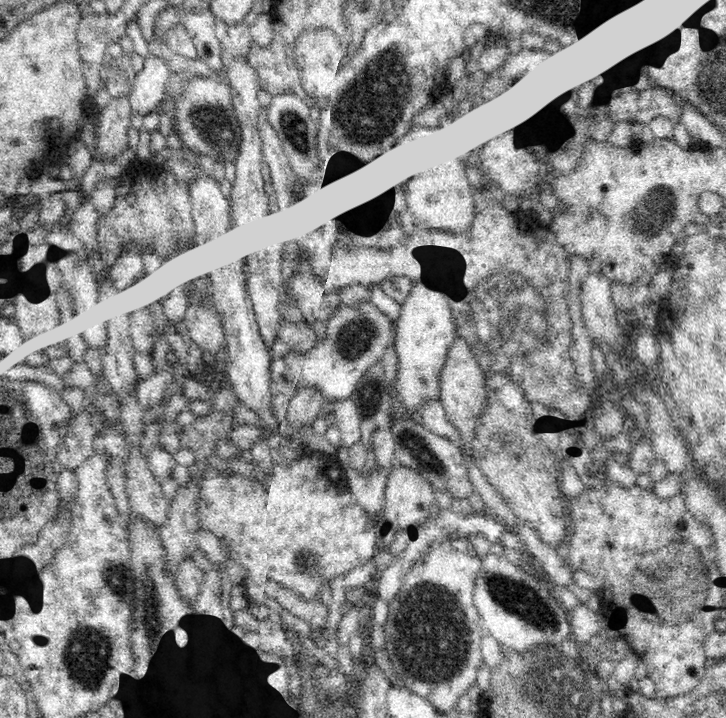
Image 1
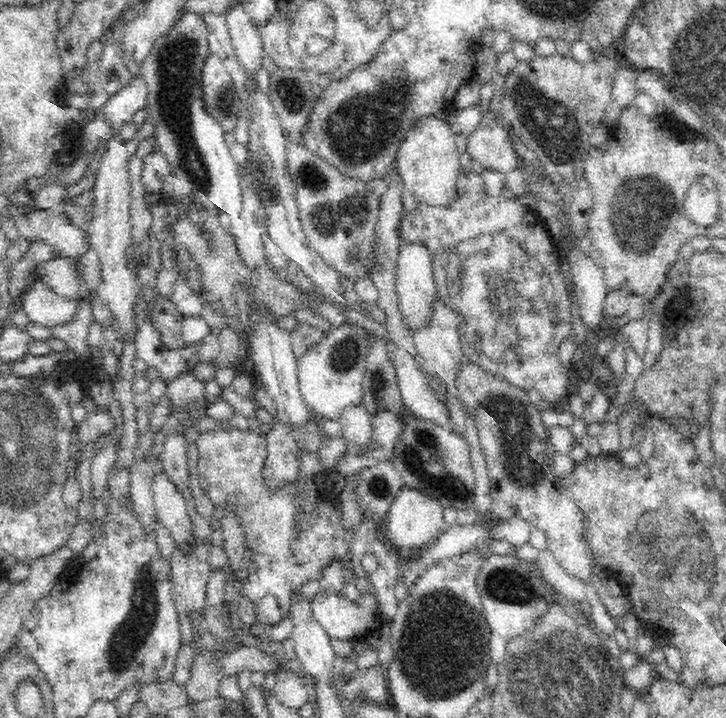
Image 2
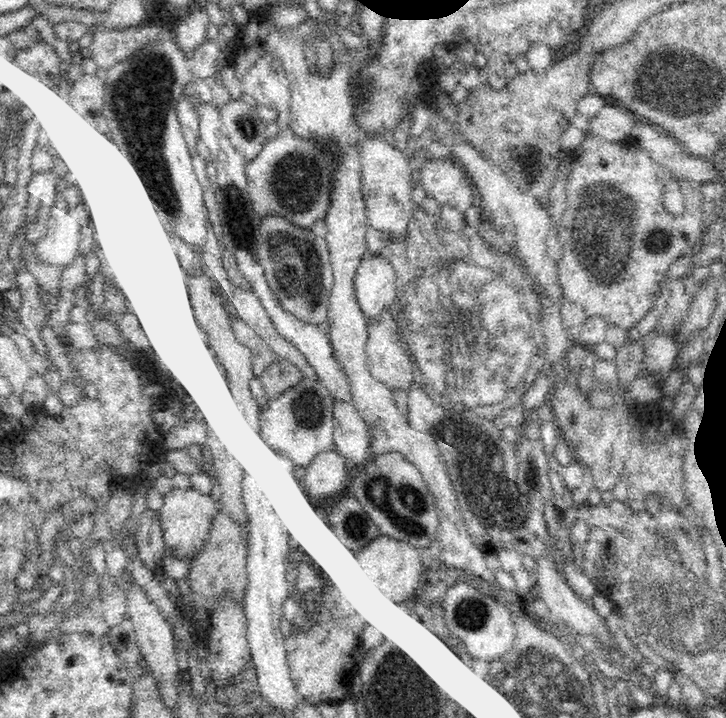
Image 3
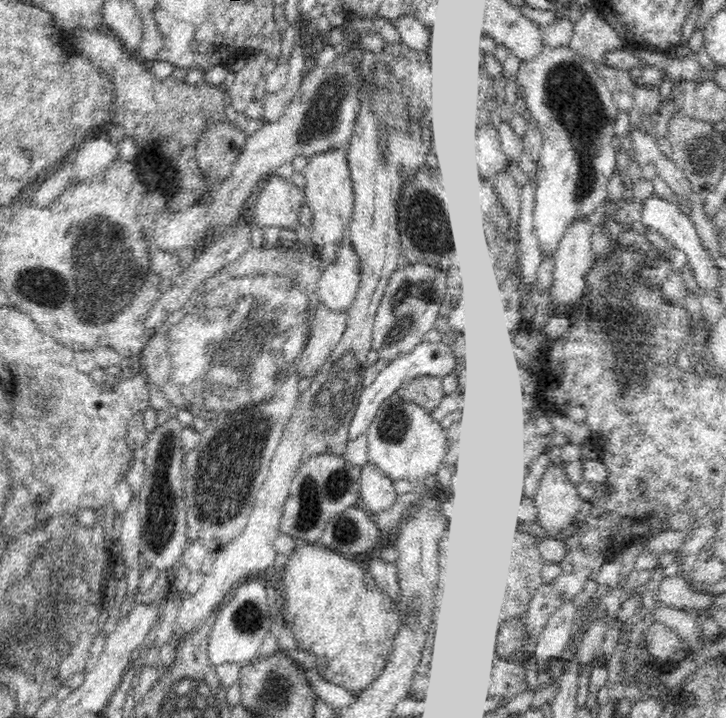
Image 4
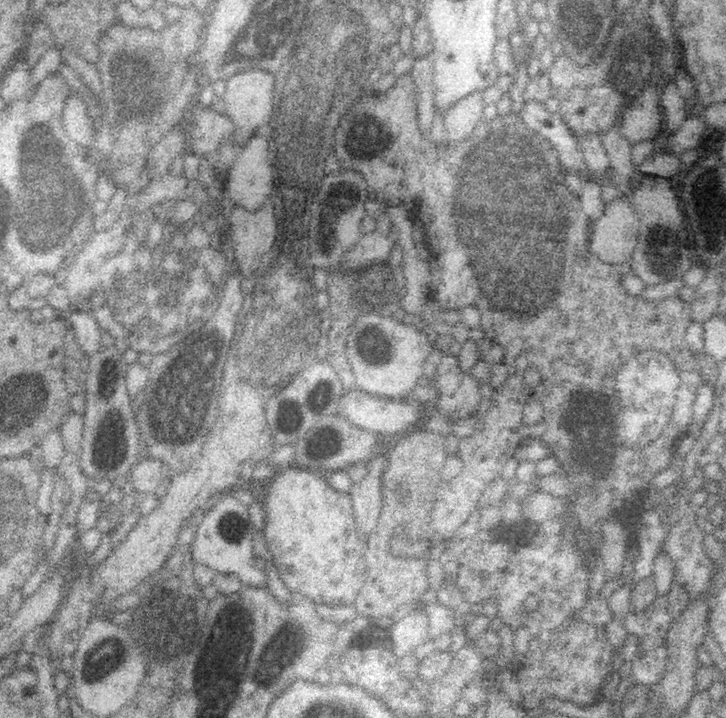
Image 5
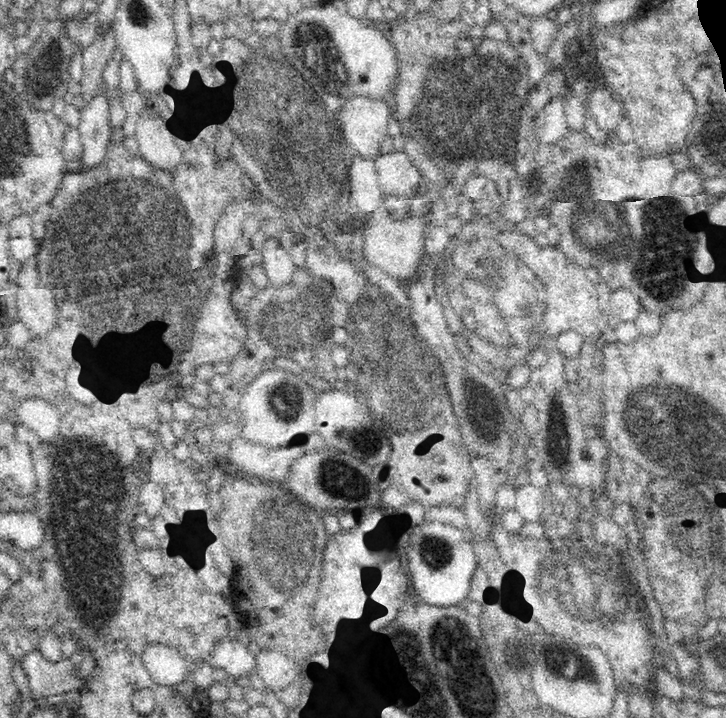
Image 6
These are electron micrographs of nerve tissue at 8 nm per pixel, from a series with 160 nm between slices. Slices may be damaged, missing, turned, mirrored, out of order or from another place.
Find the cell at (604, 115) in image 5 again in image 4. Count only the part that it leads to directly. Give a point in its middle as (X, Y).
(703, 100)

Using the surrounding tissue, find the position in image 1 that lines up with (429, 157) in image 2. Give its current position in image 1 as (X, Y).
(435, 184)

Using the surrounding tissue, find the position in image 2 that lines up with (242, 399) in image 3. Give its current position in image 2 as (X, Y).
(267, 360)

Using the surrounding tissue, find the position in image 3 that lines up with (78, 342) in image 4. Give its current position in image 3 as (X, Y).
(623, 318)

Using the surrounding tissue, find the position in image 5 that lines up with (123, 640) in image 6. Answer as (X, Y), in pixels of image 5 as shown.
(563, 584)

